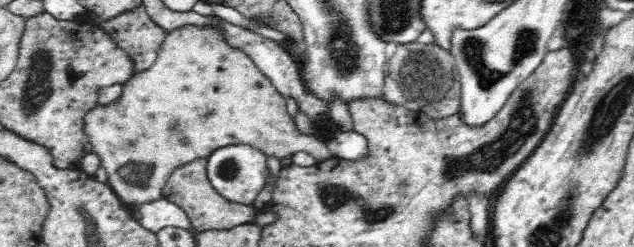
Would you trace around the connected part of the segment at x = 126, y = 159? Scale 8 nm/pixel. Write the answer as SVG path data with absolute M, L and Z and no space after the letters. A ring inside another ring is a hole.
M183 27L171 31L155 63L123 83L121 95L115 101L107 105L97 103L93 109L85 111L83 131L93 145L93 153L103 161L101 165L109 175L109 187L127 207L161 199L173 171L195 159L207 159L221 147L247 145L267 155L267 159L277 157L279 161L293 155L309 155L321 163L333 157L323 139L319 141L315 135L299 133L287 111L287 99L259 71L255 61L241 49L227 45L221 31L211 27Z

